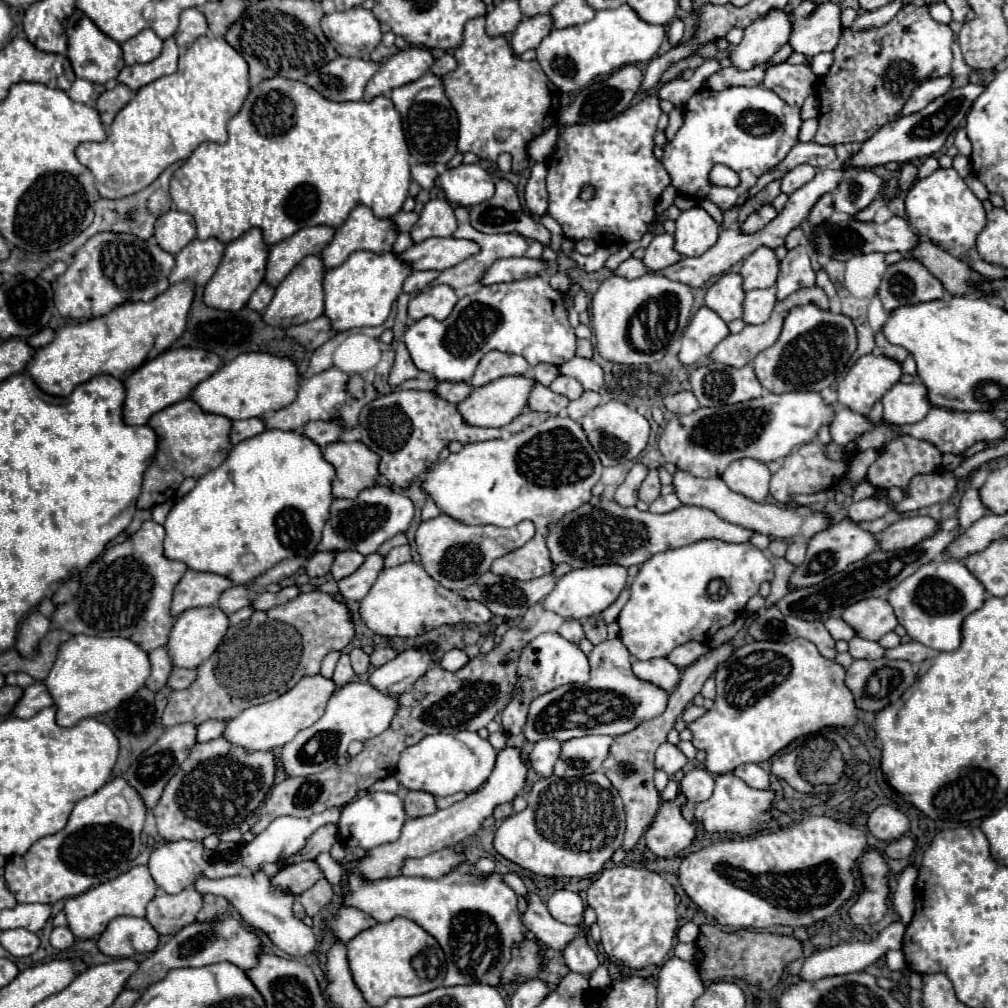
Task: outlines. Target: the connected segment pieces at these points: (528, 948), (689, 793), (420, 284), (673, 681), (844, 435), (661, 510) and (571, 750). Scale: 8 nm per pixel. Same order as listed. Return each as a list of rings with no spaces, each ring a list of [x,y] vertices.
[[[525,940],[523,946],[519,946],[513,952],[513,960],[505,966],[503,972],[503,984],[509,984],[517,978],[521,980],[529,980],[529,978],[537,978],[539,976],[539,958],[537,958],[537,946],[531,940]]]
[[[705,768],[689,770],[681,780],[681,792],[687,796],[691,804],[699,804],[713,794],[715,778]]]
[[[415,270],[403,284],[403,292],[421,292],[425,290],[435,278],[437,278],[437,270]]]
[[[653,658],[653,660],[639,660],[633,664],[633,672],[637,678],[653,682],[665,690],[673,690],[679,684],[679,670],[667,658]]]
[[[843,408],[837,412],[837,416],[829,428],[831,428],[833,442],[845,446],[845,444],[853,442],[857,436],[871,432],[875,428],[875,422],[871,422],[867,416],[853,414],[853,410],[849,410],[849,408]]]
[[[667,494],[667,496],[659,496],[649,506],[649,512],[653,512],[653,514],[665,514],[665,512],[671,512],[671,510],[675,510],[679,506],[681,506],[681,500],[677,498],[677,494]]]
[[[585,736],[563,742],[563,750],[553,774],[561,778],[577,778],[601,770],[611,742],[611,736]]]

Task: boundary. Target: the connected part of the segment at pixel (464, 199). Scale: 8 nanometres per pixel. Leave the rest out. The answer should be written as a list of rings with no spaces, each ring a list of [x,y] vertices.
[[[459,164],[447,168],[437,176],[435,186],[441,188],[449,202],[461,206],[475,206],[495,194],[495,182],[479,164]]]

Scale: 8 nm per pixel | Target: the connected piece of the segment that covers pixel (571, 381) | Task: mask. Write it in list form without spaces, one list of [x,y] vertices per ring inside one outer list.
[[[559,374],[559,376],[553,380],[551,390],[557,392],[557,394],[567,396],[569,400],[575,400],[575,398],[579,398],[579,396],[583,394],[583,386],[579,384],[579,380],[575,380],[575,378],[571,378],[571,376],[563,376],[563,374]]]

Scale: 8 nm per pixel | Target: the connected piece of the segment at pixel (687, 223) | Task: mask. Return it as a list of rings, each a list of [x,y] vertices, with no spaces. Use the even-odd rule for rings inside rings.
[[[701,206],[681,212],[675,224],[675,250],[683,256],[701,256],[717,242],[719,226]]]

